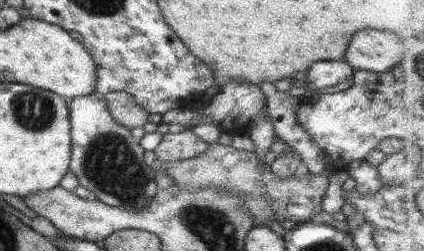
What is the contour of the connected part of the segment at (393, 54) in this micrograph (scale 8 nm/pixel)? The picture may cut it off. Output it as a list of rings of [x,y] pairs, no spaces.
[[[364,29],[352,35],[344,62],[353,70],[384,73],[400,60],[400,41],[394,32]]]

